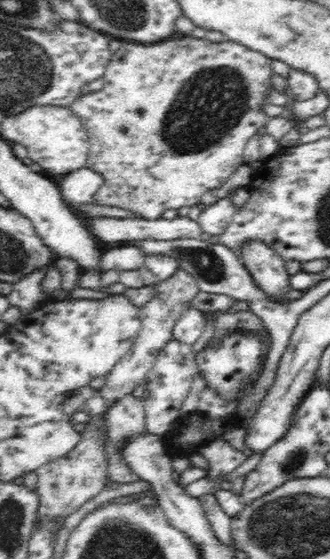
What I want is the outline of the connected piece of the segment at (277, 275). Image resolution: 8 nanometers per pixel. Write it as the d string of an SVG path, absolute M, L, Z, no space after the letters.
M251 240L241 246L240 258L254 279L254 284L267 297L273 298L275 302L285 302L284 296L291 290L289 272L285 267L285 261L272 248L260 240Z

